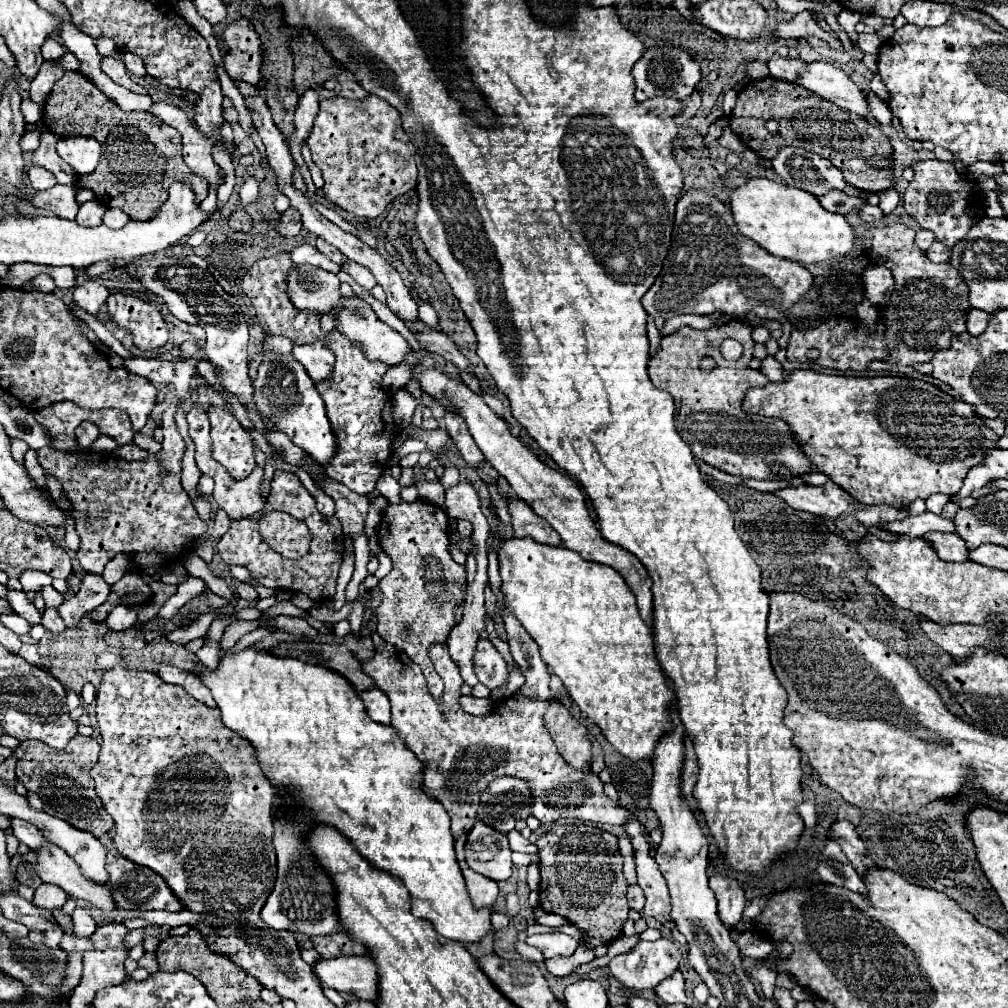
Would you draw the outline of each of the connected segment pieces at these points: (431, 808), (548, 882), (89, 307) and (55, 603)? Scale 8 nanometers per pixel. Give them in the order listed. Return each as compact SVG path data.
M252 648L220 658L216 672L202 666L202 670L194 674L212 690L224 726L252 744L260 768L272 788L284 792L288 798L282 804L280 814L272 818L272 844L278 856L278 876L274 890L262 908L262 920L270 928L290 930L304 936L346 934L338 916L336 886L324 868L320 868L312 858L312 850L304 844L306 832L312 826L328 824L346 836L370 866L402 880L412 898L412 914L432 922L438 934L466 944L480 942L492 932L490 910L478 910L466 892L454 854L450 816L440 802L432 800L420 788L422 762L404 748L394 728L380 726L368 718L362 700L352 692L352 688L348 688L348 684L344 684L344 680L340 680L340 676L320 666L304 664L302 660L276 660L274 656L264 656L264 650Z
M554 824L534 844L540 850L540 908L564 916L582 930L586 934L584 948L596 948L616 940L630 910L618 838L586 824Z
M88 280L80 286L74 288L74 300L78 306L82 306L88 314L98 314L100 306L106 302L108 298L108 288L102 286L98 280Z
M44 586L44 588L40 588L40 592L44 598L44 604L50 608L58 608L64 602L64 596L60 592L56 592L52 586Z

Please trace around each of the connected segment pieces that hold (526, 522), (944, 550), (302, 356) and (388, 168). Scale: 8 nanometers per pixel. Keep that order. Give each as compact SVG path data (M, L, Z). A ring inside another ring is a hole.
M508 500L508 510L512 514L512 528L514 528L514 536L518 538L532 538L540 544L548 544L548 546L560 546L560 536L552 530L550 524L546 524L546 520L540 520L540 516L536 516L530 508L526 508L522 504L522 500Z
M926 532L924 540L932 544L932 548L938 552L938 558L952 560L952 562L966 562L968 560L968 548L964 548L964 542L956 534L944 534L944 532Z
M316 340L314 344L294 346L292 354L306 368L306 372L312 376L314 382L326 380L328 372L332 372L332 364L336 360L336 356L328 350L324 340Z
M370 94L360 100L346 100L342 96L334 96L330 100L322 100L318 116L314 118L312 132L306 142L310 144L312 162L320 168L322 178L326 182L324 194L328 202L356 216L374 220L384 212L384 208L390 202L394 202L396 198L400 198L416 186L418 170L414 164L414 144L408 140L408 134L400 128L400 118L394 112L394 108L378 96Z

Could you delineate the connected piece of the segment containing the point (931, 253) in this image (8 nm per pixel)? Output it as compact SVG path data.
M934 242L934 244L928 248L926 256L928 256L932 262L946 262L946 260L948 260L948 256L950 256L950 248L948 248L946 244Z

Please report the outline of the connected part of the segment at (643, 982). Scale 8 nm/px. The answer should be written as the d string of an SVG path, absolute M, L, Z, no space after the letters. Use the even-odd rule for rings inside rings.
M660 938L654 942L640 940L630 952L614 956L608 962L608 970L622 986L632 988L632 990L646 990L646 988L656 988L662 980L672 976L680 964L680 958L682 958L682 954L680 954L678 946L674 944L674 940L670 940L670 938Z

